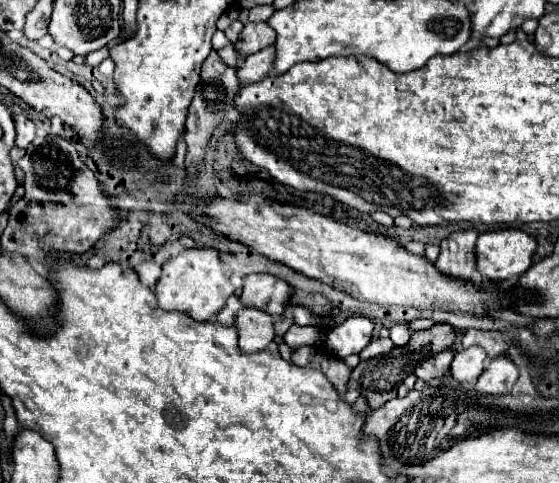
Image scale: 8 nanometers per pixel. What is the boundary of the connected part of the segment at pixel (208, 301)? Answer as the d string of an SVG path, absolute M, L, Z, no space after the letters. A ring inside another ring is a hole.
M189 249L177 257L171 257L163 265L163 273L155 287L155 297L163 311L181 311L195 321L211 321L223 309L233 291L235 289L225 277L215 249Z

